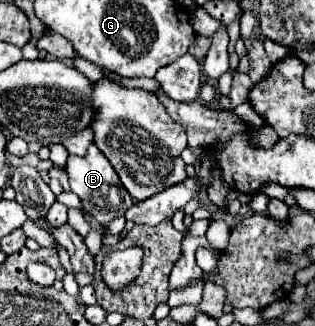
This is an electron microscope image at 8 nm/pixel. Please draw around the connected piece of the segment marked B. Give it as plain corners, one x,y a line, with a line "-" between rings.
89,145
87,153
83,157
69,155
65,169
67,169
67,175
69,175
71,191
81,199
83,209
89,215
93,215
97,219
97,223
105,225
111,219
121,217
133,205
133,199
131,199
131,195
127,195
125,187
119,183
115,169
111,167
111,163
107,163
107,157
95,145

